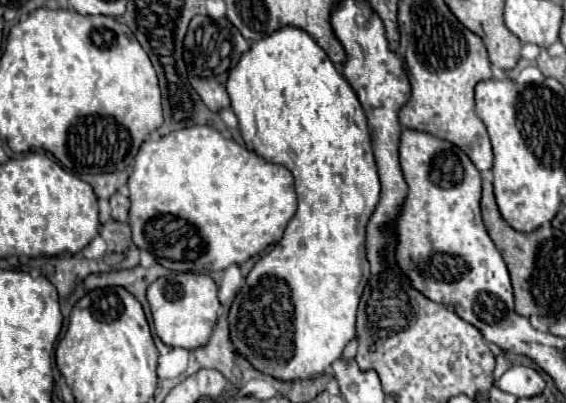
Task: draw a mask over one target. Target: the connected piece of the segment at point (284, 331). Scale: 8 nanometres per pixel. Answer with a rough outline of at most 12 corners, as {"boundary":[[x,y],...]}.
{"boundary":[[307,31],[225,83],[299,209],[231,341],[283,381],[355,337],[379,199],[367,119]]}

